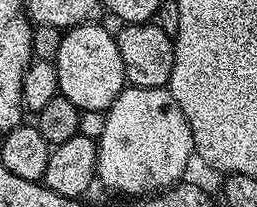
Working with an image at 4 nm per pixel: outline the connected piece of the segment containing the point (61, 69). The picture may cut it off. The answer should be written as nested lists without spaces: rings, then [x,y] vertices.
[[[96,23],[72,27],[63,34],[60,41],[60,53],[56,60],[58,89],[63,97],[72,101],[72,105],[76,105],[83,113],[109,111],[122,88],[127,86],[118,40],[104,28]]]

